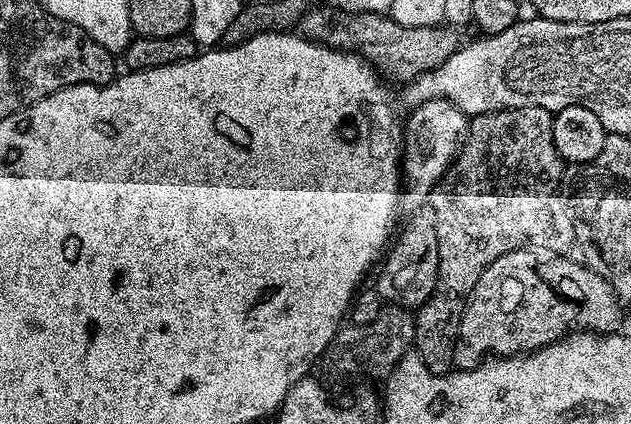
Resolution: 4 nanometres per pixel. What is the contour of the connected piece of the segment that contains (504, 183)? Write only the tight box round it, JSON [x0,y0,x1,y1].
[414,108,565,376]

